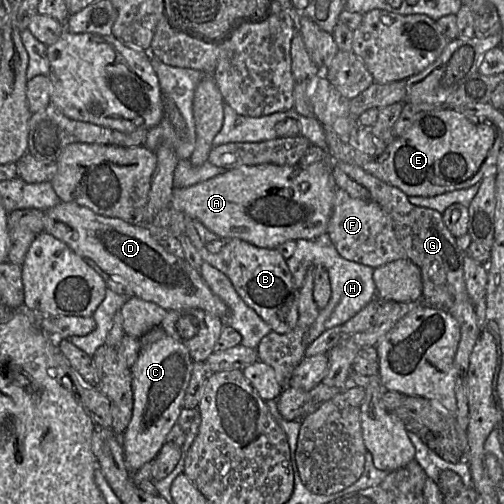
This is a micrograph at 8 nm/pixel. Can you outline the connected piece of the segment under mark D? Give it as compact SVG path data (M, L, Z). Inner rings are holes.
M60 202L44 211L44 232L63 241L78 256L93 260L110 278L124 281L132 290L133 296L153 302L165 310L198 308L219 318L226 319L227 305L214 294L200 273L184 258L168 253L142 225L132 225L120 218L98 215L89 208L72 202Z

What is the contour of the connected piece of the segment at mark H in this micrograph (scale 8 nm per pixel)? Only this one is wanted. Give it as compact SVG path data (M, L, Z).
M326 238L296 240L295 250L291 257L286 259L286 262L296 289L302 287L307 269L310 266L322 266L329 274L331 296L326 306L319 310L316 319L306 333L306 346L325 330L343 325L369 302L377 299L376 286L373 281L374 268L343 258Z

